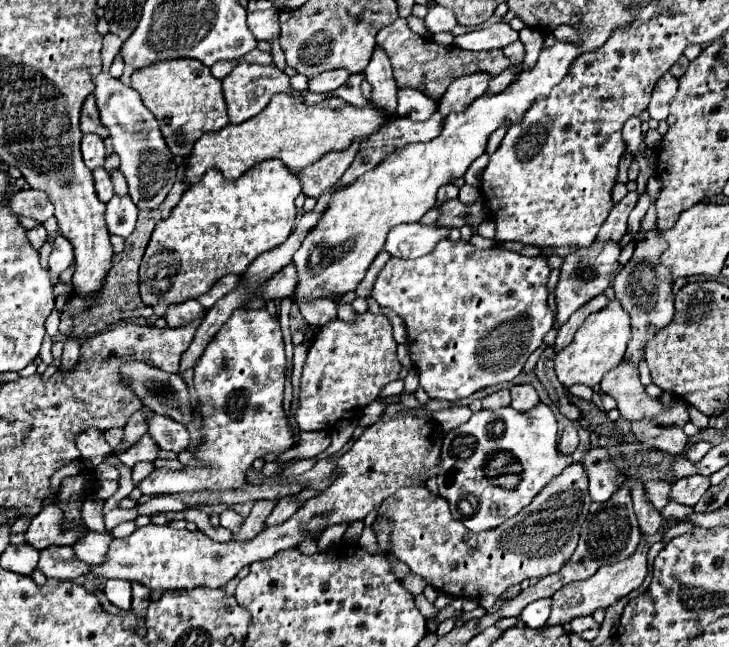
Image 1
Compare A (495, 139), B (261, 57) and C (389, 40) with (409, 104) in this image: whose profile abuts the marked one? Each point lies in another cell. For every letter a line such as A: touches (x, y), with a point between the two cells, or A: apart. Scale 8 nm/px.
A: apart
B: apart
C: touches (420, 90)

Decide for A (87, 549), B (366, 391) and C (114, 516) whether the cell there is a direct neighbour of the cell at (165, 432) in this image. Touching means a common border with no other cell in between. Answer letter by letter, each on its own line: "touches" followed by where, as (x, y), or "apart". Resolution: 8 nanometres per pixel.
A: apart
B: apart
C: apart

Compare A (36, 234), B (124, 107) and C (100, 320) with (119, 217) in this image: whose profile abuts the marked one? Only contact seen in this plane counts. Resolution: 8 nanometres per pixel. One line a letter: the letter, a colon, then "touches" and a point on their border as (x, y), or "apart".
A: apart
B: touches (133, 202)
C: touches (135, 224)

